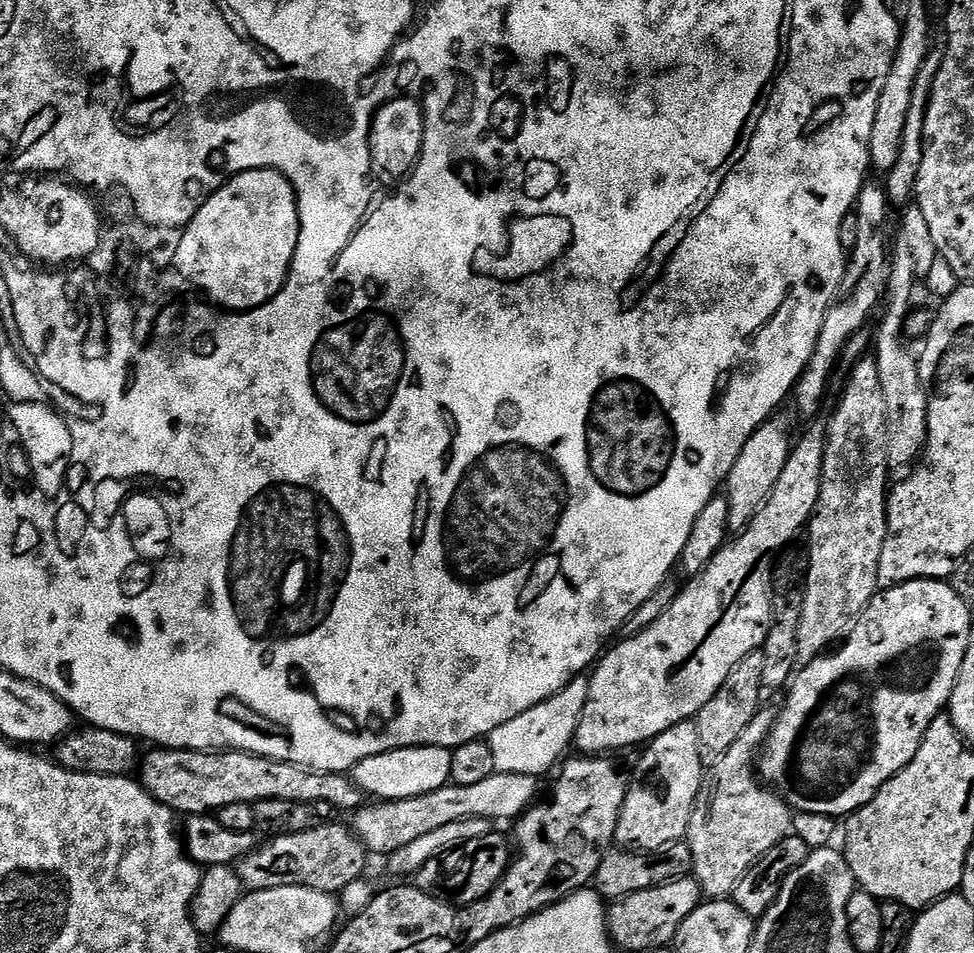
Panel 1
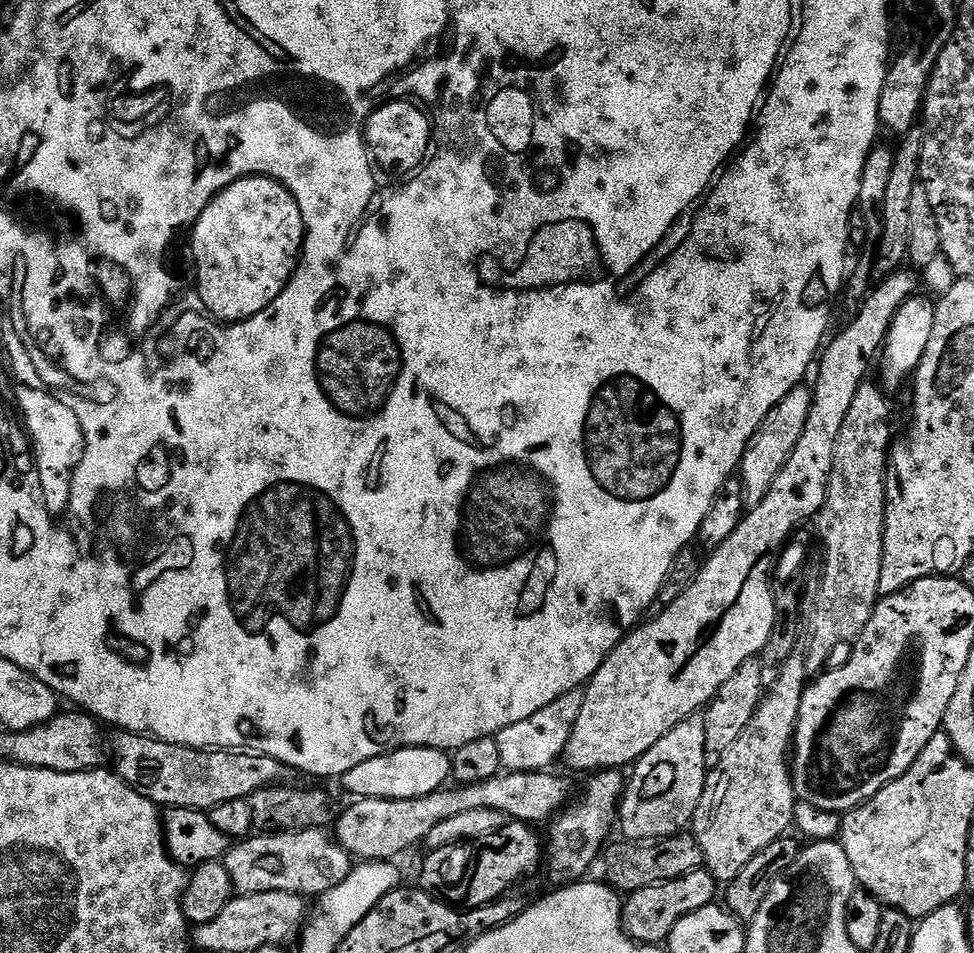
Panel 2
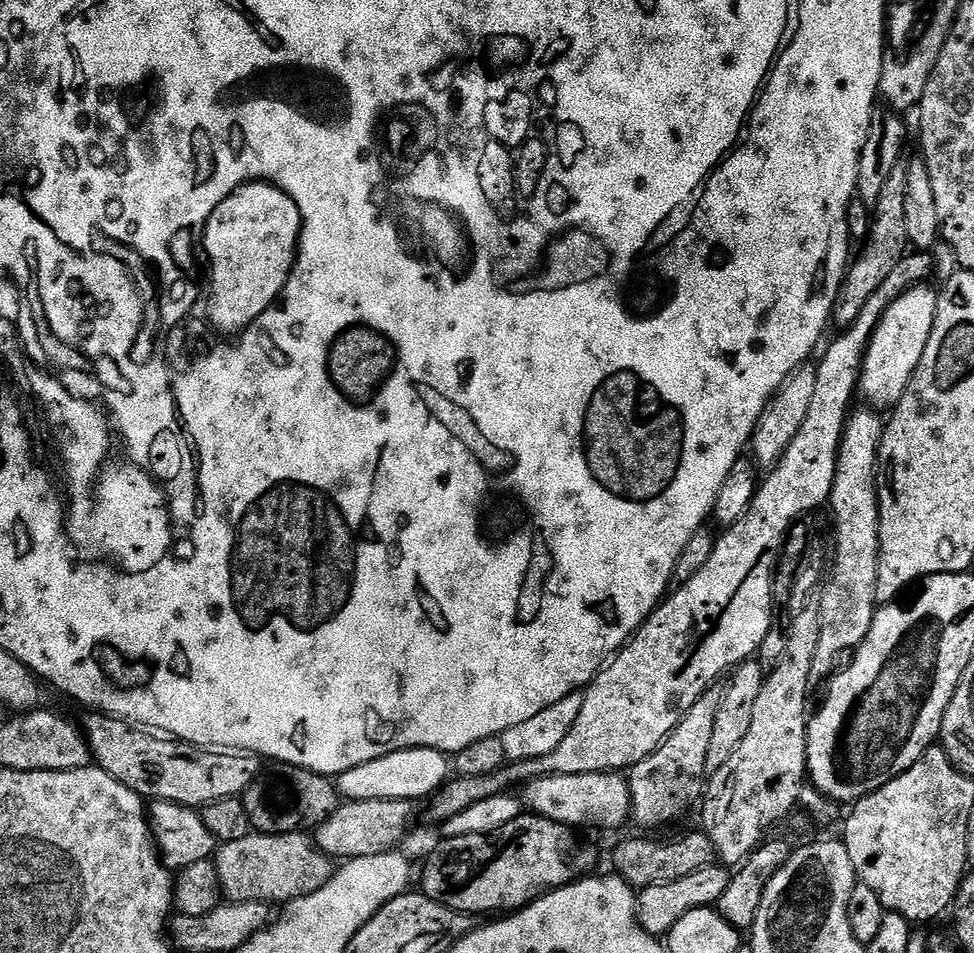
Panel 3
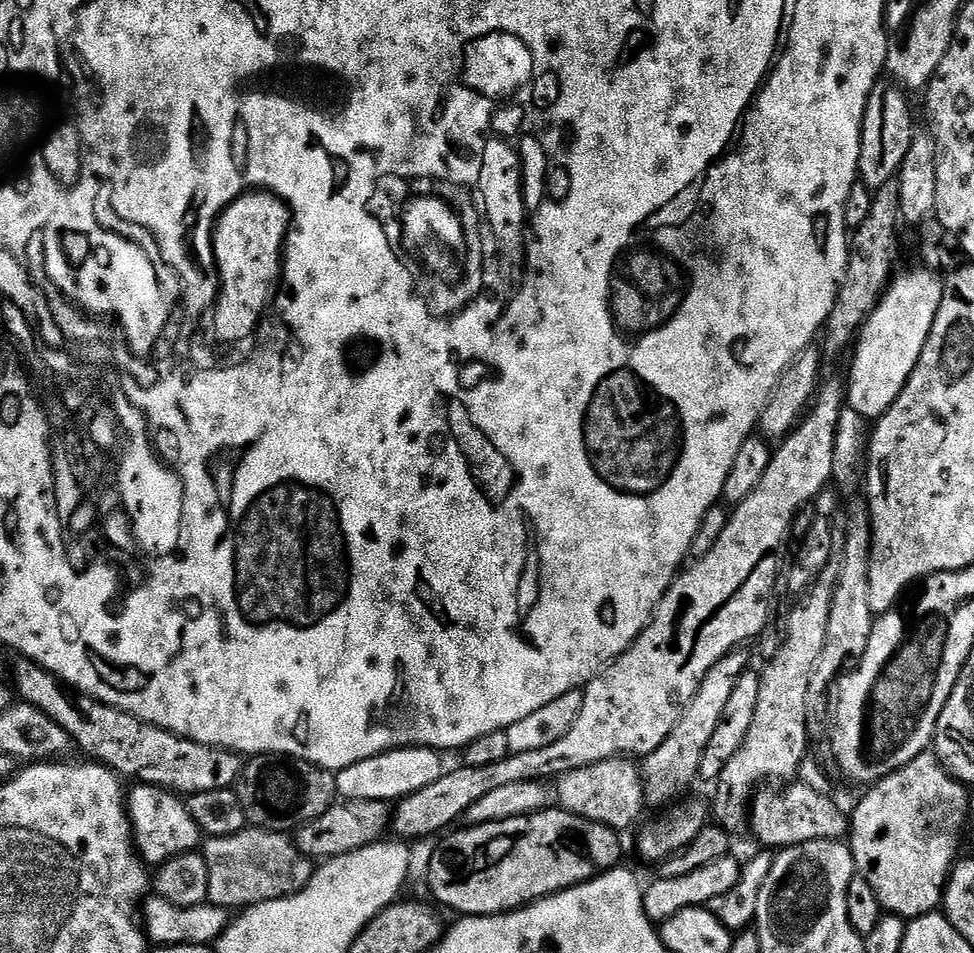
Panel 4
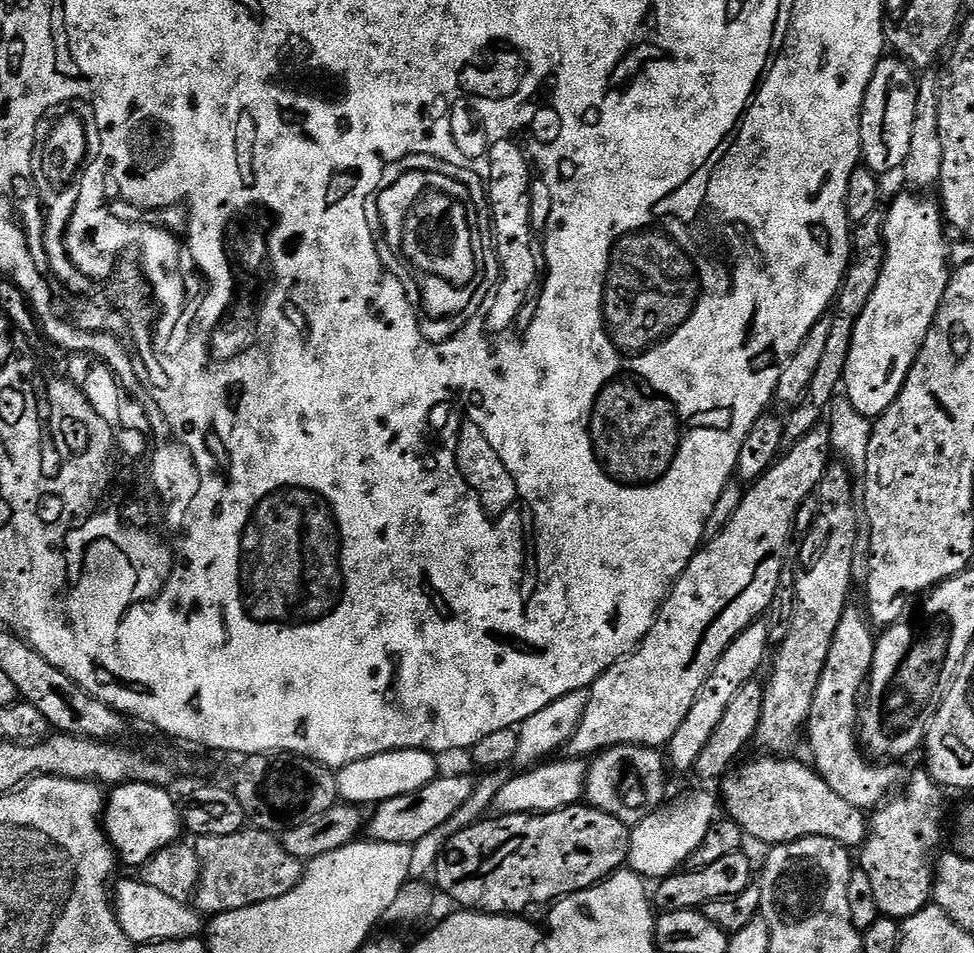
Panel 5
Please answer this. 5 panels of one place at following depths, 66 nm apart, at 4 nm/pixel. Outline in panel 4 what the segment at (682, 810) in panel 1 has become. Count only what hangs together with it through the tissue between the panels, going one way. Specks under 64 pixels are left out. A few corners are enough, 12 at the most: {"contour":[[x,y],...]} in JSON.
{"contour":[[744,650],[719,660],[678,726],[643,757],[644,798],[671,805],[697,783]]}

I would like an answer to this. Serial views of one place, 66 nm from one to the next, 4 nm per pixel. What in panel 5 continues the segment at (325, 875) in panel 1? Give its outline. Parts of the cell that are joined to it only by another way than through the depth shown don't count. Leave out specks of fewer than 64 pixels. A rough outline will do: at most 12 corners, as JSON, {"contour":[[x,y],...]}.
{"contour":[[248,826],[194,847],[208,918],[282,898],[304,877]]}

